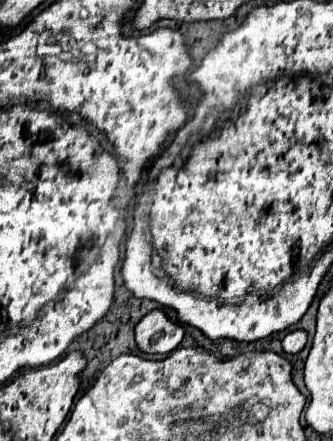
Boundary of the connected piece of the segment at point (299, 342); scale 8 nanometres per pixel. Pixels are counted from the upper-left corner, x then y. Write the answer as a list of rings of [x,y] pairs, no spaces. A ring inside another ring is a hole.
[[[303,329],[289,331],[285,335],[285,339],[283,339],[283,349],[285,349],[285,353],[295,355],[295,353],[299,353],[305,347],[305,343],[307,343],[307,333]]]

